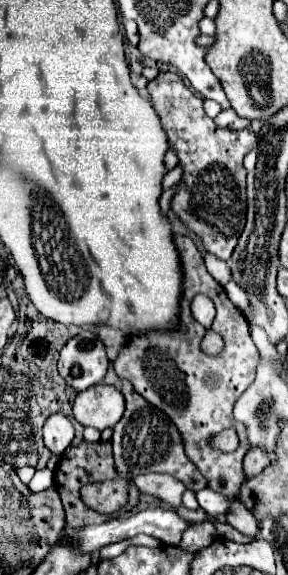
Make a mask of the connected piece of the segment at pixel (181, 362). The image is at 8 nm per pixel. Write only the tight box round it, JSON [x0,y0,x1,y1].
[114,235,260,537]

